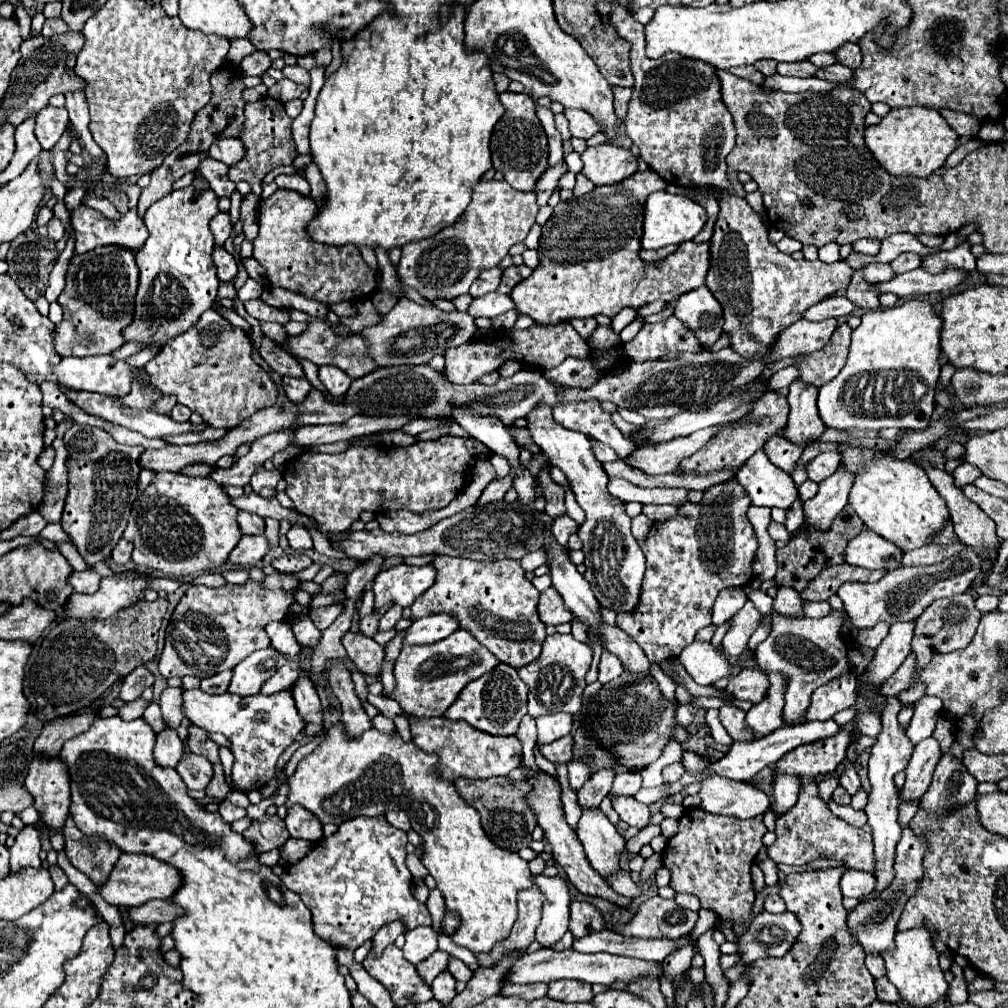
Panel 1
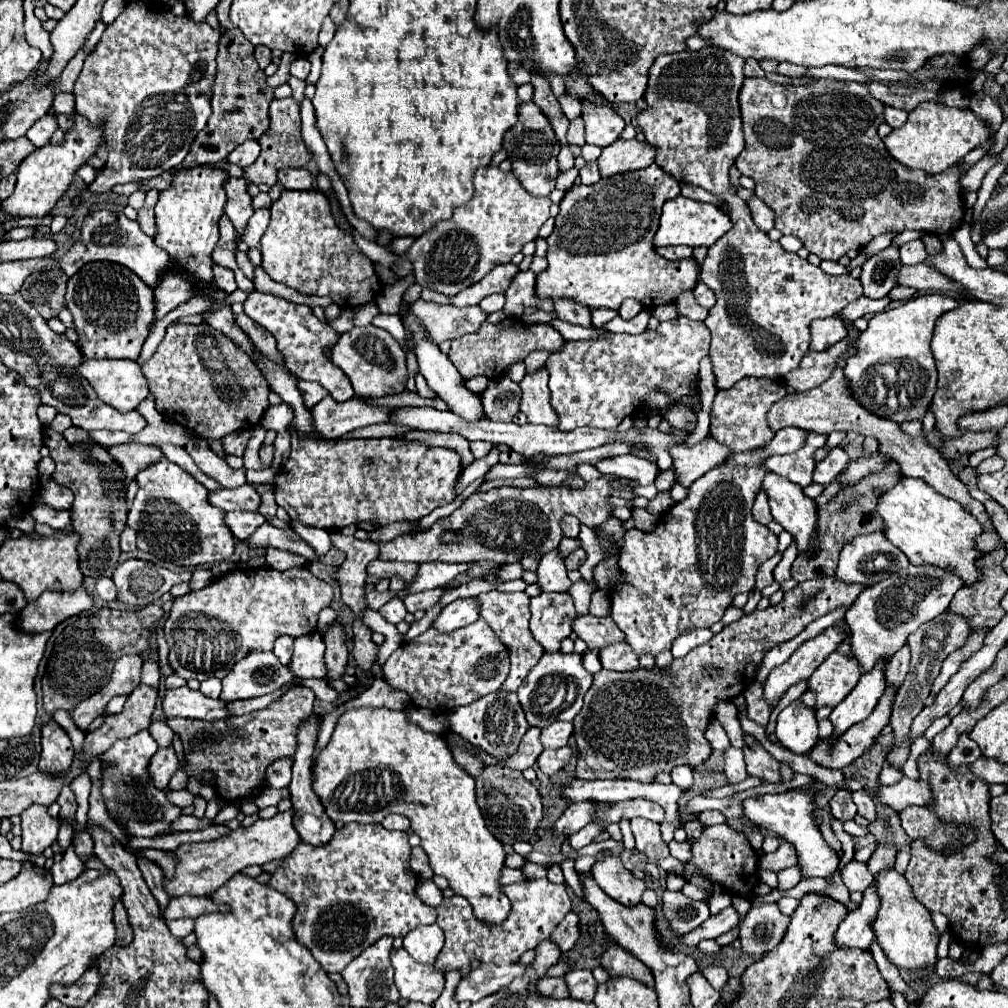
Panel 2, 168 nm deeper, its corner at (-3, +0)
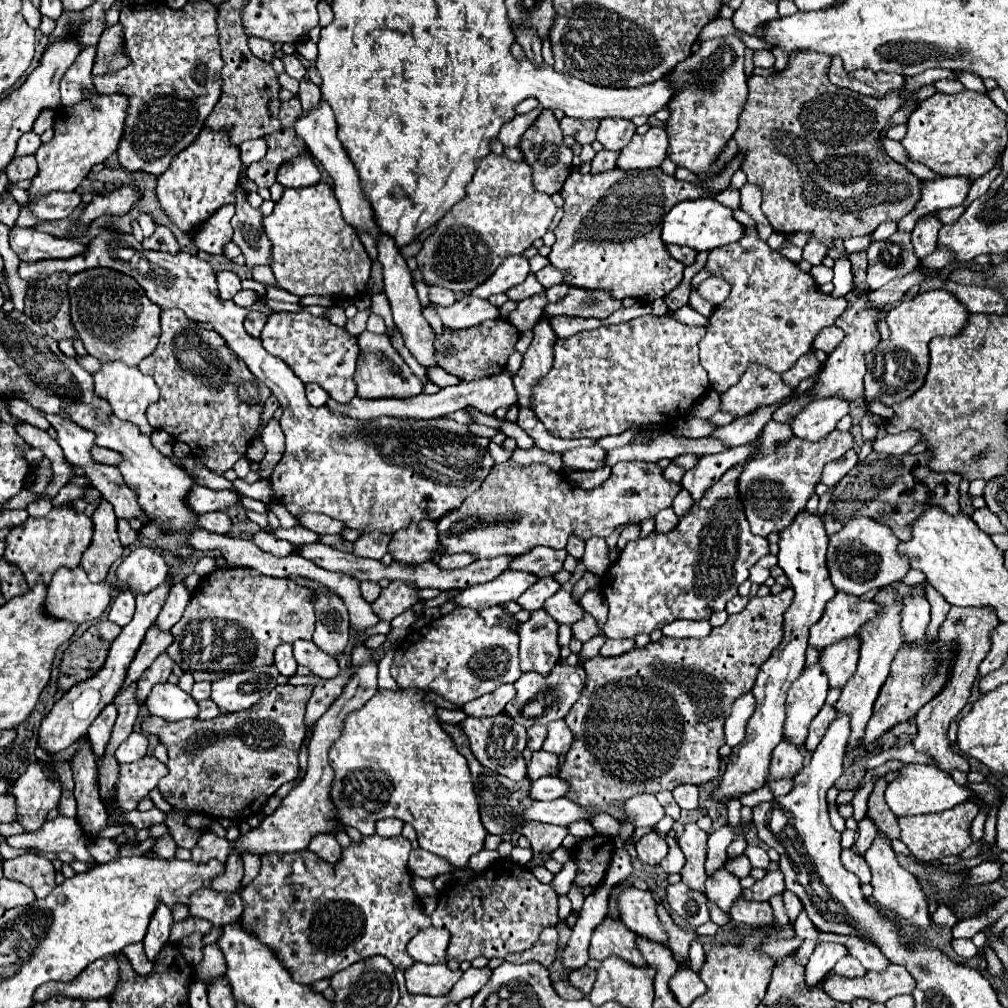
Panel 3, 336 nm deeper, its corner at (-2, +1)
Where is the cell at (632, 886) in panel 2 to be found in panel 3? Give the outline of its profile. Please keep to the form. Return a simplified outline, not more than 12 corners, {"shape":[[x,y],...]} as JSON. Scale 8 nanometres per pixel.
{"shape":[[623,888],[621,922],[649,940],[667,944],[651,890]]}

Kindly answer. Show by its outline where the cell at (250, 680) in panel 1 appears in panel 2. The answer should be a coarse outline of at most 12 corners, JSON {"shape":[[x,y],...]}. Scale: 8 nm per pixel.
{"shape":[[272,651],[250,653],[222,679],[222,701],[274,693],[294,673]]}

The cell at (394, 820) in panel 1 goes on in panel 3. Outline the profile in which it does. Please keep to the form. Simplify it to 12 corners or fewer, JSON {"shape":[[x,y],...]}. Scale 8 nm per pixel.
{"shape":[[397,818],[377,822],[379,836],[399,836],[403,822]]}

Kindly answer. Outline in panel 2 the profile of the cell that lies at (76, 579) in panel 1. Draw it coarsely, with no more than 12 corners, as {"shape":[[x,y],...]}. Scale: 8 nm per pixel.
{"shape":[[110,577],[96,581],[96,593],[104,601],[116,601],[118,591]]}

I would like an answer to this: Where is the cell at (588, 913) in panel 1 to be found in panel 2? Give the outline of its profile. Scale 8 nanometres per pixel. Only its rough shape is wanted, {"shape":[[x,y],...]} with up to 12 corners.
{"shape":[[568,913],[552,931],[562,953],[578,939],[578,915]]}

